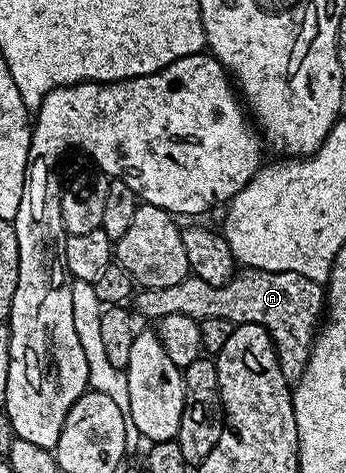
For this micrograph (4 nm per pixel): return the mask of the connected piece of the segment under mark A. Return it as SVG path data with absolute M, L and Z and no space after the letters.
M246 268L240 269L235 277L220 286L205 284L205 280L189 276L181 280L181 284L173 284L169 288L140 289L134 295L134 302L134 313L140 319L158 320L180 314L196 320L220 318L236 324L261 324L273 340L281 372L288 384L298 382L305 372L311 345L315 342L325 314L325 290L320 283L297 272L265 272Z

